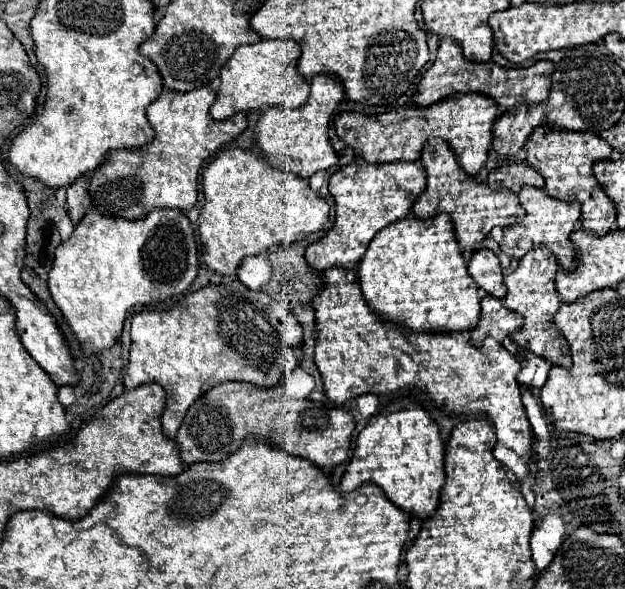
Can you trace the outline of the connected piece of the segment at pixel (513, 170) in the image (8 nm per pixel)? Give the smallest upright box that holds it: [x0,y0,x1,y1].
[486,163,545,193]

